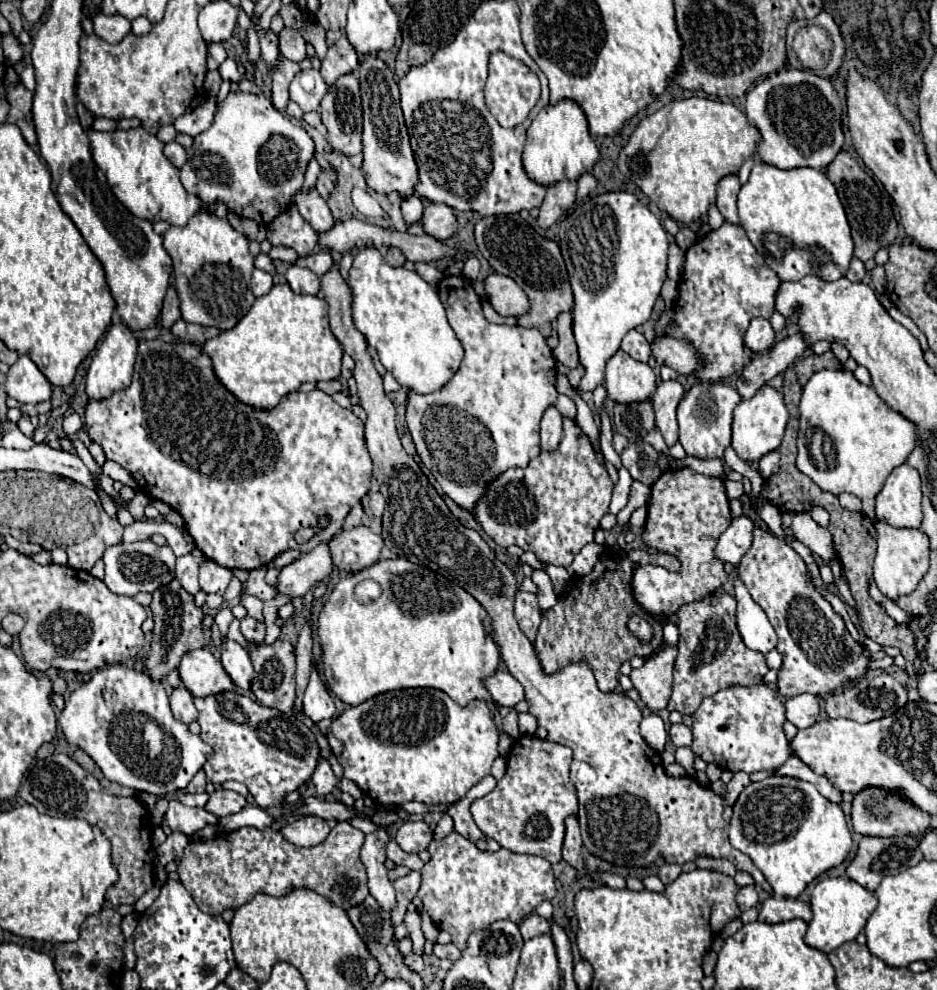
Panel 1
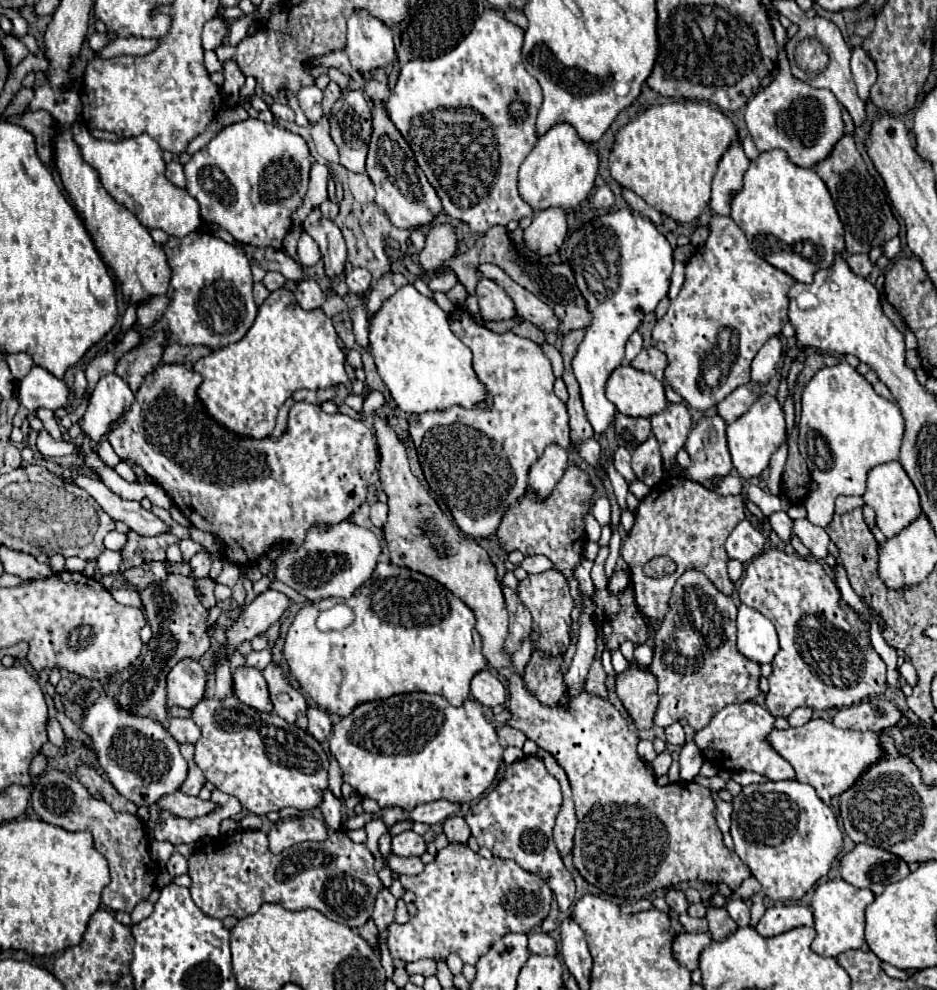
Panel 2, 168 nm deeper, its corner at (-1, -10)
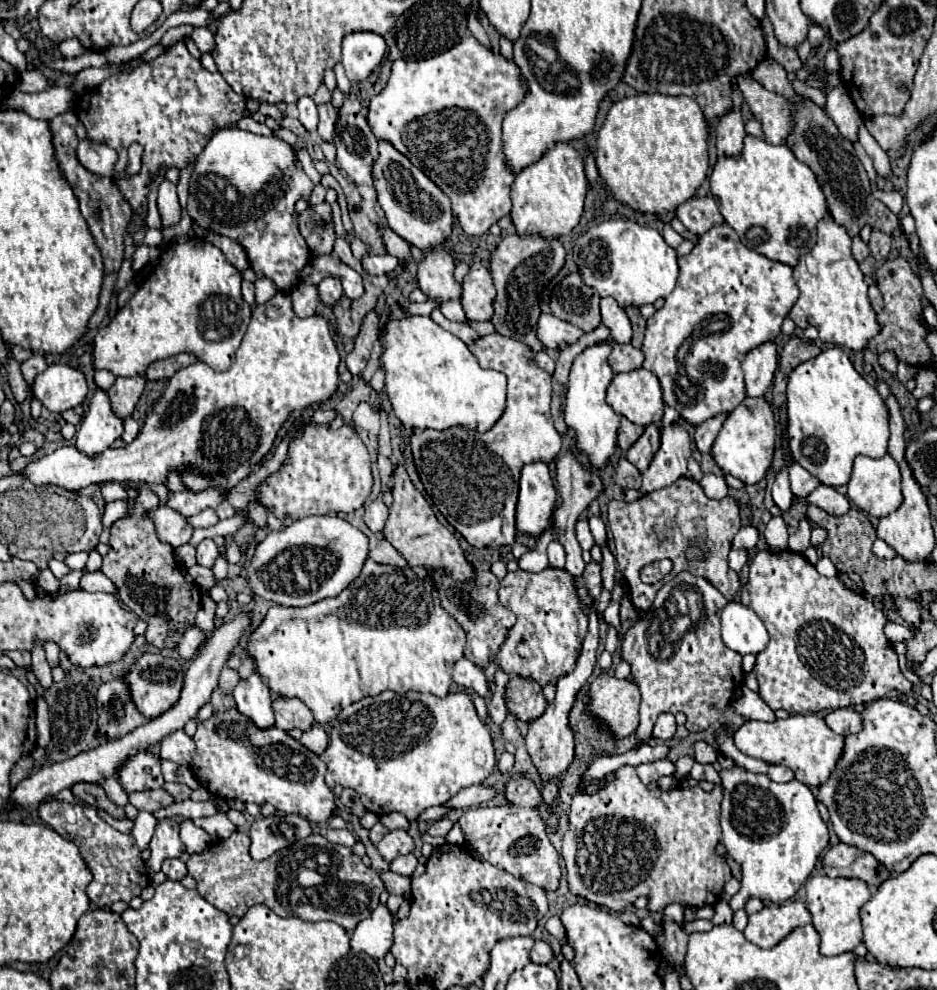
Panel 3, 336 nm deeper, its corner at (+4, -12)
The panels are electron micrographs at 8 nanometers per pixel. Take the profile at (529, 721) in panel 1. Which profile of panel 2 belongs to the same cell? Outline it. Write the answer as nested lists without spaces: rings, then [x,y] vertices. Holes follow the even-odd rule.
[[[502,725],[500,731],[498,731],[498,739],[500,739],[500,745],[502,747],[508,747],[508,745],[514,745],[514,747],[520,747],[524,745],[526,741],[526,735],[522,731],[516,731],[514,727],[508,727],[508,725]]]

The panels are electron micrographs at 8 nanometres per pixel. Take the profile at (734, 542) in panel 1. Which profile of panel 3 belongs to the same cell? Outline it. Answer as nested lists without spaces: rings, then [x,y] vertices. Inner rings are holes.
[[[741,527],[737,531],[737,535],[733,537],[733,543],[731,543],[731,549],[747,549],[751,551],[759,541],[759,533],[755,527]]]

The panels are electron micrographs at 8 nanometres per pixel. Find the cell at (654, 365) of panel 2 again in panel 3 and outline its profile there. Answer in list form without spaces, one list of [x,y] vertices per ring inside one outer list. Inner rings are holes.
[[[613,343],[613,353],[609,357],[609,363],[611,363],[615,373],[639,369],[643,365],[643,361],[645,361],[645,355],[643,355],[641,349],[635,349],[631,345]]]

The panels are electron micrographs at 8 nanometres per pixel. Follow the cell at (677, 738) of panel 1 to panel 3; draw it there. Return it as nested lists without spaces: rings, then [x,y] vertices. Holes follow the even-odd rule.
[[[663,713],[659,715],[657,723],[655,723],[655,729],[653,729],[653,737],[655,739],[661,739],[661,741],[669,741],[673,735],[675,735],[675,717],[671,713]]]

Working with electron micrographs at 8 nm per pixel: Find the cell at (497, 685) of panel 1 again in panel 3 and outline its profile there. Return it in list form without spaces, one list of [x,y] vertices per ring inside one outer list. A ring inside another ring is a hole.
[[[465,657],[455,663],[453,681],[455,681],[457,685],[463,685],[463,687],[473,689],[473,691],[475,691],[477,695],[481,695],[483,699],[491,697],[491,691],[489,691],[489,683],[487,683],[485,673],[483,673],[475,663],[471,663],[471,661],[465,659]]]

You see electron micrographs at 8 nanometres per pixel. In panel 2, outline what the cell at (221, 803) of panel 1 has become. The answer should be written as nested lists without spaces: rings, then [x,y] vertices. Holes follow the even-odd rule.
[[[174,791],[172,795],[162,795],[156,801],[156,805],[162,811],[168,811],[176,817],[186,817],[186,819],[202,817],[216,807],[212,801],[202,801],[200,797],[190,797],[190,795],[184,795],[182,791]]]

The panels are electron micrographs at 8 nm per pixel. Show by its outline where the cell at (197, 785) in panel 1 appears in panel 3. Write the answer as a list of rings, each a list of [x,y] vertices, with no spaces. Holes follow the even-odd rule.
[[[165,783],[163,787],[165,787],[165,791],[169,791],[177,801],[185,801],[185,799],[189,799],[189,795],[191,795],[191,789],[189,789],[187,785],[183,785],[183,783]]]

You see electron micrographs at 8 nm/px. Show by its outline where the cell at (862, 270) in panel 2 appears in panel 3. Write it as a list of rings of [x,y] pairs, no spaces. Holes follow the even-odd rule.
[[[861,237],[853,239],[853,257],[855,257],[857,263],[861,263],[861,261],[865,261],[869,257],[869,247],[861,241]]]

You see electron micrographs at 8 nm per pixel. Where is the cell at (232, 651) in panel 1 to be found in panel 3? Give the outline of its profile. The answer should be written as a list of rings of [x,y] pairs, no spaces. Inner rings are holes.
[[[251,673],[249,679],[241,679],[233,689],[237,709],[249,717],[257,727],[265,729],[273,725],[273,709],[269,687],[261,681],[257,673]]]

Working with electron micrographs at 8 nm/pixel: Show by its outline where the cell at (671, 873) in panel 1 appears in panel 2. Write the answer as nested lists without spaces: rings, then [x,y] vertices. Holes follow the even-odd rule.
[[[670,889],[670,891],[666,893],[666,903],[668,903],[670,909],[676,911],[678,915],[686,913],[686,909],[688,909],[688,901],[686,901],[684,893],[682,893],[682,891],[676,891],[676,889]]]

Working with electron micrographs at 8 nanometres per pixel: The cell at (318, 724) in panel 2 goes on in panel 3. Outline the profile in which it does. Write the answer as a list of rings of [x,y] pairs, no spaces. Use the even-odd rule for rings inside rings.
[[[313,723],[313,727],[311,729],[307,729],[307,731],[303,731],[303,737],[299,739],[307,749],[311,749],[313,753],[317,753],[317,755],[321,755],[325,749],[327,749],[327,733],[325,733],[325,729],[319,725],[319,723]]]

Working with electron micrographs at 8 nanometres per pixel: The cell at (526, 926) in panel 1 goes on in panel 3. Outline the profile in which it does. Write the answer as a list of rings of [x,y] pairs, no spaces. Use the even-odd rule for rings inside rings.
[[[535,941],[533,949],[531,949],[531,961],[533,963],[549,963],[551,959],[553,959],[553,951],[551,951],[549,943]]]

